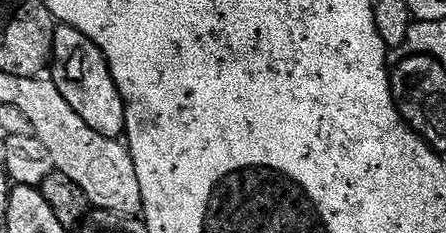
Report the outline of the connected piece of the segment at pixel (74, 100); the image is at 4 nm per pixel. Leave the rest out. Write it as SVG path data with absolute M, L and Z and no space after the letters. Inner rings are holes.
M65 25L54 28L52 82L60 89L60 97L76 109L77 115L88 125L109 139L118 139L126 130L126 103L116 89L116 81L106 64L104 53L84 33Z

